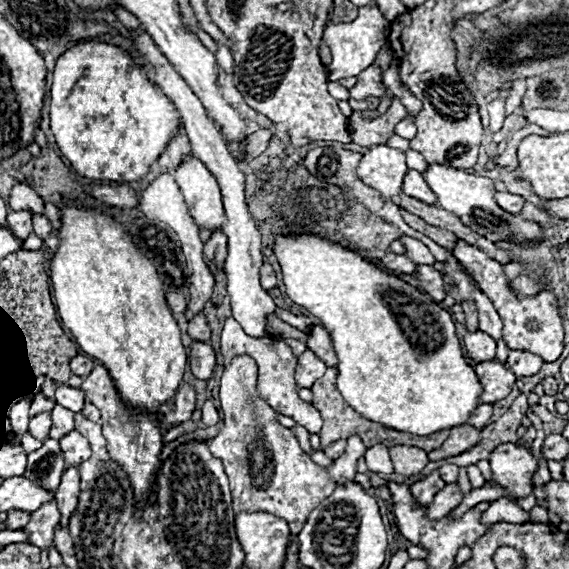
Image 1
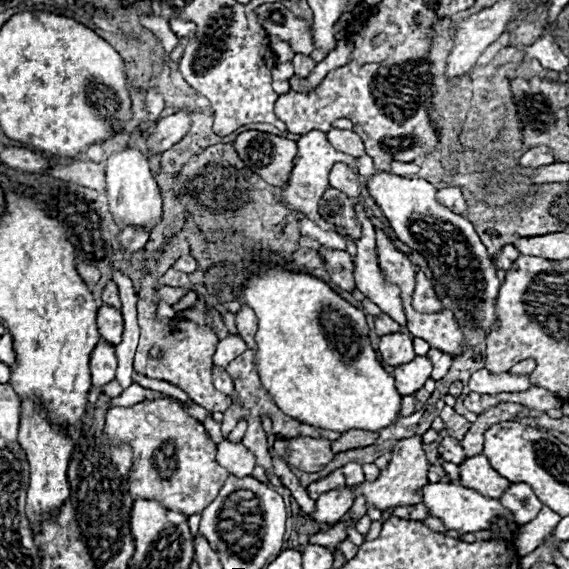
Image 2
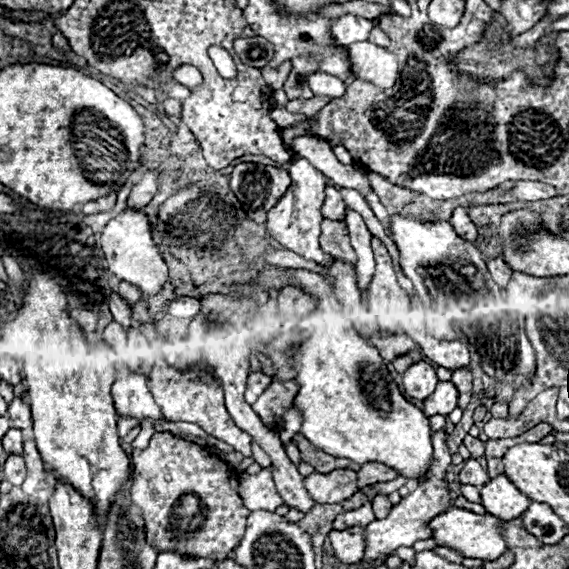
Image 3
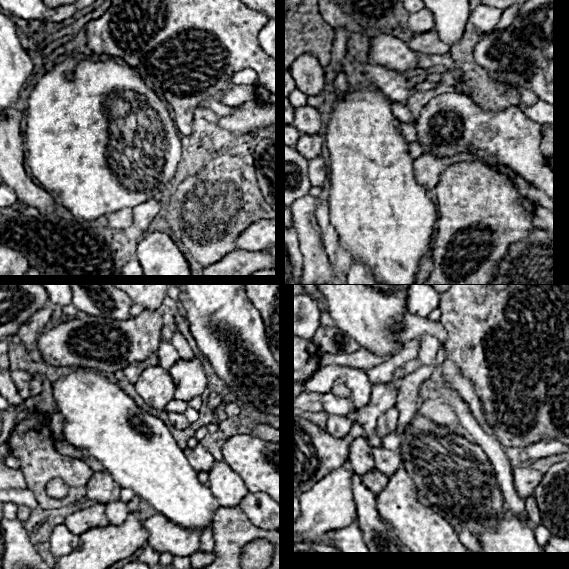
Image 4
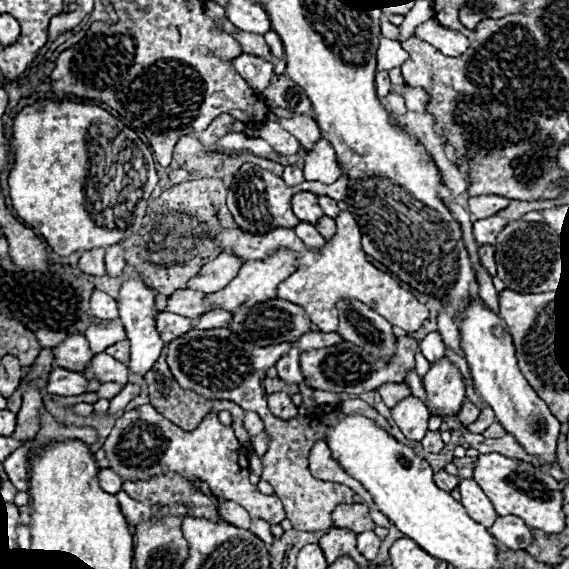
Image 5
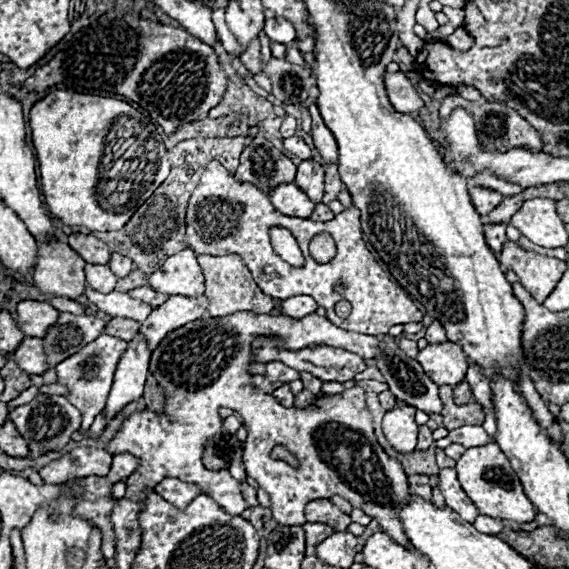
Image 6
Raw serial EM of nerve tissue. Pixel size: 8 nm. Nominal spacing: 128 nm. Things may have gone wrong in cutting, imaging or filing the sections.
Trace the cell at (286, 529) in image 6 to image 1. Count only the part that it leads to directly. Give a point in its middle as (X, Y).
(445, 502)

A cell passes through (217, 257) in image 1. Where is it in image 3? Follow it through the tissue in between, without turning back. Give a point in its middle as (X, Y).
(130, 294)

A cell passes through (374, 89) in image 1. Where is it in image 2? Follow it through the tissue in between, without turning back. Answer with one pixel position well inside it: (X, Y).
(303, 65)

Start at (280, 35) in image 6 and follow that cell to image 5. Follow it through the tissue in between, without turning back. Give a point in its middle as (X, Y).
(246, 16)

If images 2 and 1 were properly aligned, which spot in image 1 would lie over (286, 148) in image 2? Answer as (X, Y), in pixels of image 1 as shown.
(354, 159)

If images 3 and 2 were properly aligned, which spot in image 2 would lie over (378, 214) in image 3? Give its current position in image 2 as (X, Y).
(380, 182)

